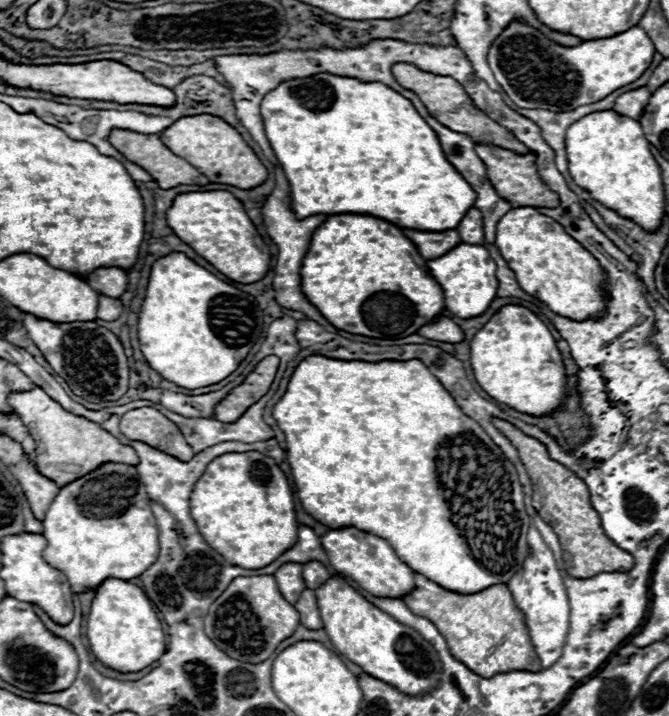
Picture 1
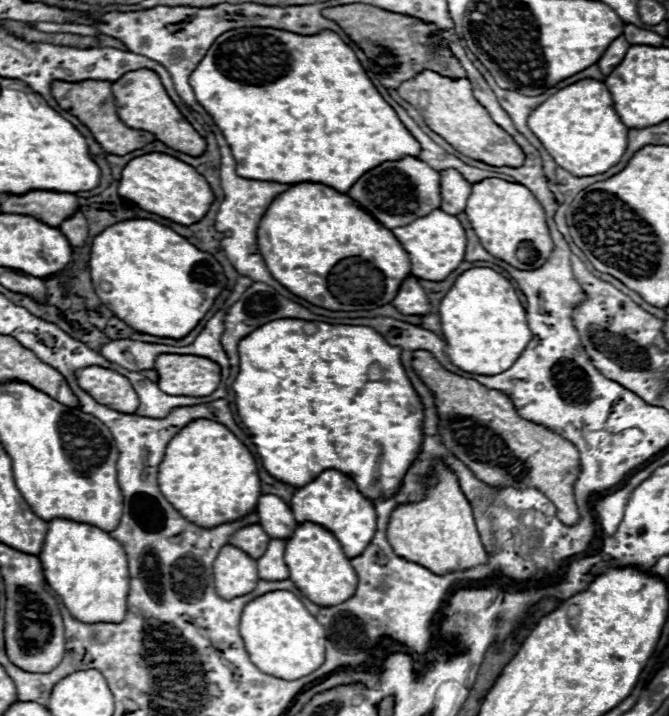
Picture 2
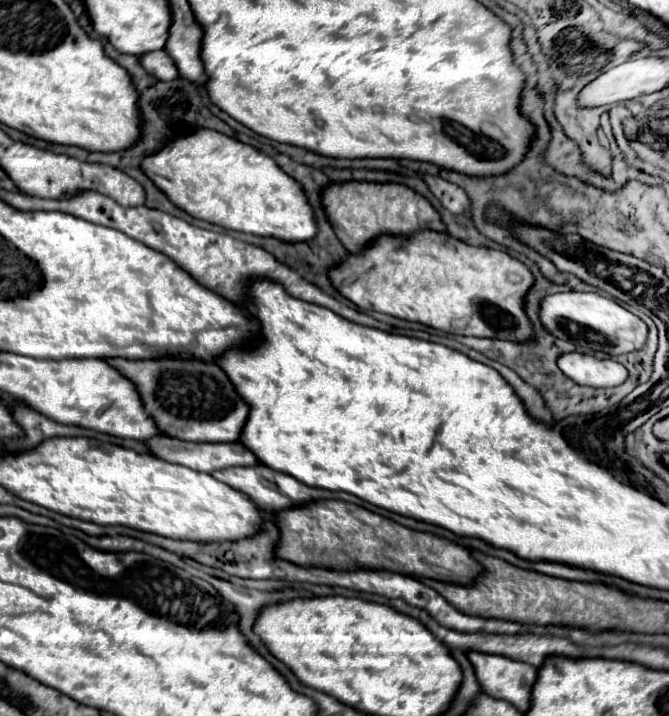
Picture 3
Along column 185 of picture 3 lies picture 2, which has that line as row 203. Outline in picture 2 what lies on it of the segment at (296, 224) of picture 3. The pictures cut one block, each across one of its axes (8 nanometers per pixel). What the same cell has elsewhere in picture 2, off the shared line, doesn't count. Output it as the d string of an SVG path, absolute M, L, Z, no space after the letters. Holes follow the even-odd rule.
M150 152L130 160L122 170L122 178L118 180L118 194L136 202L142 210L154 212L184 226L198 222L208 212L214 200L210 184L204 180L202 174L198 174L182 160L162 152Z

